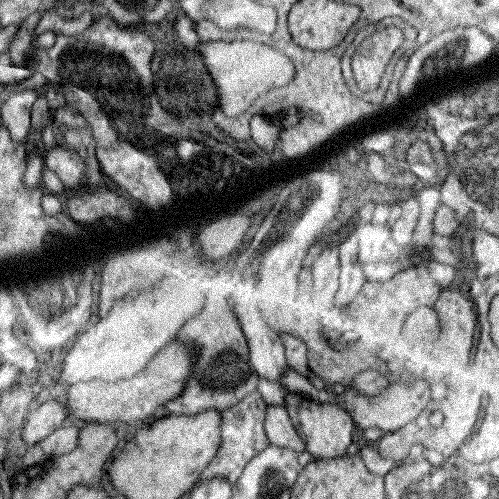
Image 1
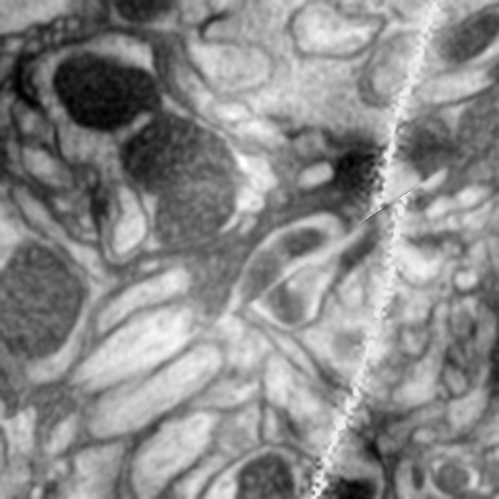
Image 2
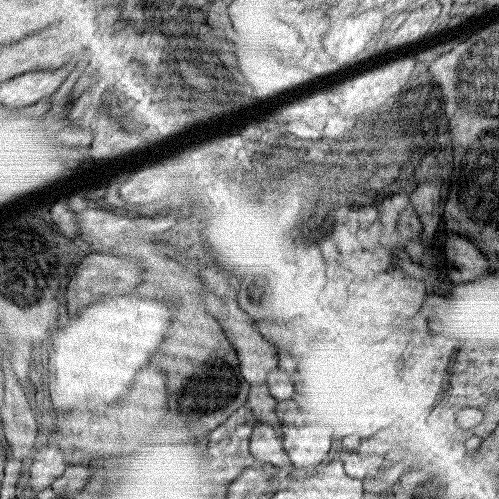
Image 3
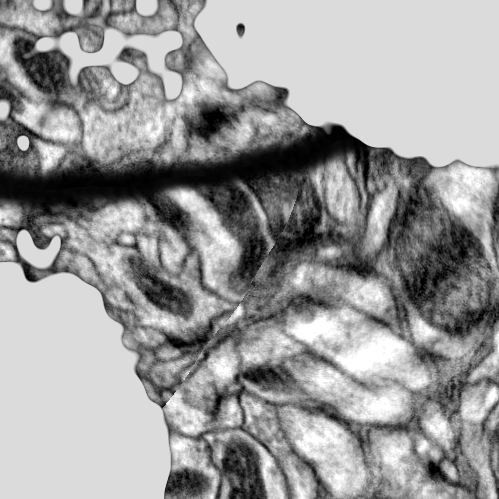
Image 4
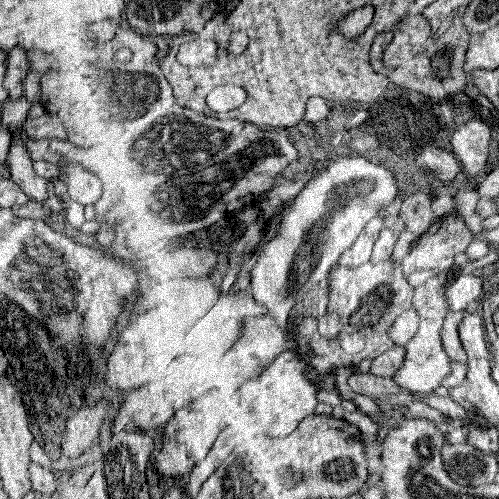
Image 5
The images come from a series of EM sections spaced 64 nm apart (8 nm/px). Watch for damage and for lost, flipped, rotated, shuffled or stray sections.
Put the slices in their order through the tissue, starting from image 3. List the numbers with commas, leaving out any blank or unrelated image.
3, 1, 4, 2, 5

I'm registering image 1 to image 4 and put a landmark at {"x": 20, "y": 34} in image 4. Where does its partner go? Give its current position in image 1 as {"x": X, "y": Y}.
{"x": 463, "y": 30}

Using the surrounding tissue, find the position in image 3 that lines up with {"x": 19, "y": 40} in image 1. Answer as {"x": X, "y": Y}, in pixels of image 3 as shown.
{"x": 64, "y": 84}

